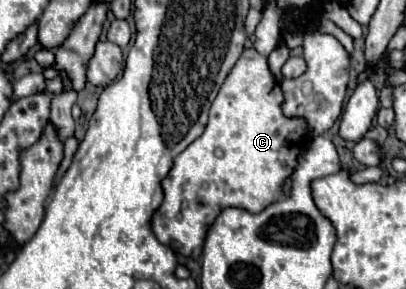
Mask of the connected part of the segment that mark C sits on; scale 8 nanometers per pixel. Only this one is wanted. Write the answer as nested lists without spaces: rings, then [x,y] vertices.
[[[246,49],[246,51],[240,55],[240,59],[236,61],[236,65],[232,67],[232,71],[228,73],[228,77],[226,77],[224,85],[220,87],[216,99],[212,101],[210,117],[208,117],[208,125],[206,125],[204,133],[202,133],[196,141],[192,141],[192,143],[190,143],[190,145],[188,145],[188,147],[186,147],[186,149],[184,149],[184,151],[174,159],[172,169],[170,169],[168,175],[162,179],[164,199],[162,199],[162,205],[158,207],[158,211],[152,215],[152,231],[154,231],[154,235],[156,235],[156,239],[158,239],[160,243],[172,247],[172,249],[178,251],[180,255],[186,255],[186,257],[198,259],[200,253],[202,253],[202,247],[204,247],[206,231],[208,231],[208,227],[212,225],[212,221],[218,217],[218,213],[220,213],[222,209],[236,205],[236,207],[248,209],[248,211],[252,211],[252,213],[260,213],[264,207],[268,207],[270,203],[278,201],[278,199],[282,197],[282,185],[284,185],[284,181],[290,177],[292,169],[296,167],[296,161],[298,161],[300,153],[302,153],[302,151],[310,145],[310,141],[312,141],[312,137],[308,137],[308,129],[306,129],[304,121],[300,121],[300,119],[288,119],[288,117],[284,117],[284,115],[280,113],[280,105],[282,105],[282,101],[284,101],[284,95],[280,93],[280,85],[274,81],[272,73],[270,73],[270,69],[268,69],[268,61],[266,61],[266,57],[260,57],[254,49]]]

